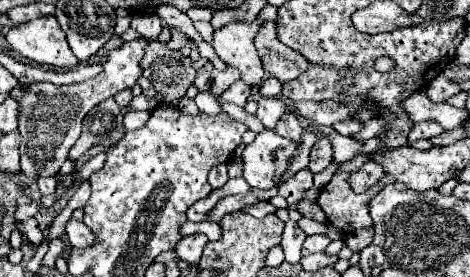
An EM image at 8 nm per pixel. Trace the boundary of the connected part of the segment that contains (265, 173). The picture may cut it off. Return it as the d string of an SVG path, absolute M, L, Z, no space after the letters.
M272 130L258 132L254 142L250 142L242 152L244 180L258 190L278 186L298 146L296 140L282 138Z

